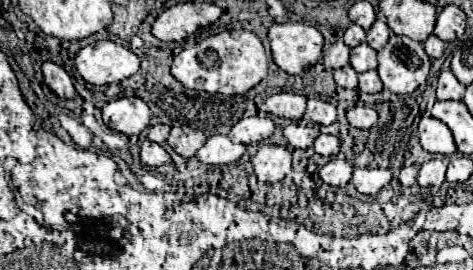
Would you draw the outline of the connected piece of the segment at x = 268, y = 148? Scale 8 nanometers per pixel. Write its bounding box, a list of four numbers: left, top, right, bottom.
[251,144,291,182]

